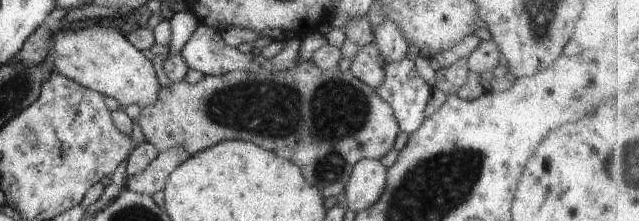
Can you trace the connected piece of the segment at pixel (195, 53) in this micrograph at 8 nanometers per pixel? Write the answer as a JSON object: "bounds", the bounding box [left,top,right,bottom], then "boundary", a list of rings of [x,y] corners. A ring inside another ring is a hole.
{"bounds":[179,24,302,76],"boundary":[[[199,24],[196,31],[190,35],[190,39],[186,41],[186,45],[180,49],[179,55],[184,59],[189,69],[198,71],[204,76],[220,76],[231,73],[232,71],[283,71],[298,65],[302,37],[292,37],[292,39],[286,41],[286,44],[287,47],[284,47],[284,49],[278,53],[276,57],[272,57],[272,59],[266,59],[264,55],[255,57],[252,53],[240,53],[237,48],[233,49],[229,47],[223,41],[220,32],[215,31],[208,25]]]}

